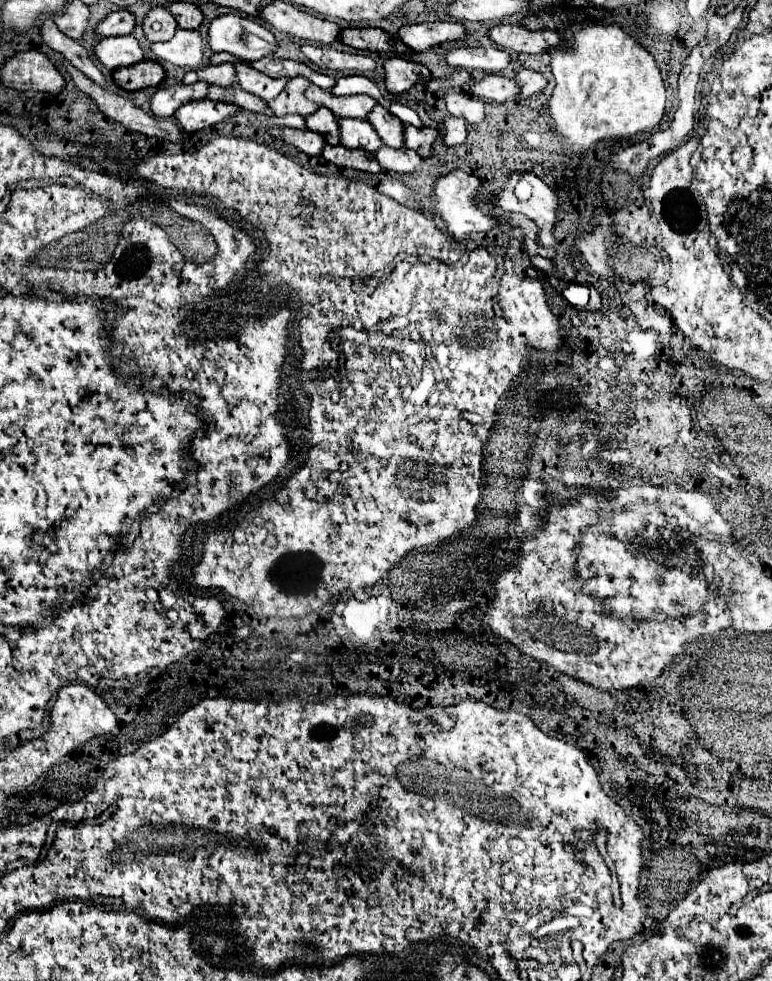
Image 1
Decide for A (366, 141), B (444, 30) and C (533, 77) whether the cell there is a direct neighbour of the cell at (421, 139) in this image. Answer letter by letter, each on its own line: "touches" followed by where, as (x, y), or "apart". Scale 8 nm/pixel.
A: apart
B: apart
C: apart

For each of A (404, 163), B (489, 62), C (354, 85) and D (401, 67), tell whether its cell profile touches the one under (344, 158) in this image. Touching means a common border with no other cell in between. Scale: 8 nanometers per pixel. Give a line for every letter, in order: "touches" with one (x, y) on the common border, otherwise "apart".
A: touches (377, 161)
B: apart
C: apart
D: apart

